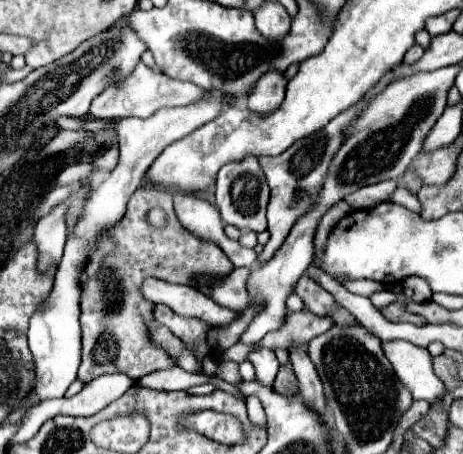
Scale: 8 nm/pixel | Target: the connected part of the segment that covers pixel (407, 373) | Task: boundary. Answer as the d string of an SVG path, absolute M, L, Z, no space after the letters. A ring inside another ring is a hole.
M406 340L382 342L382 350L396 370L396 376L408 386L414 400L426 400L430 406L444 396L444 384L432 372L432 356L428 350Z

